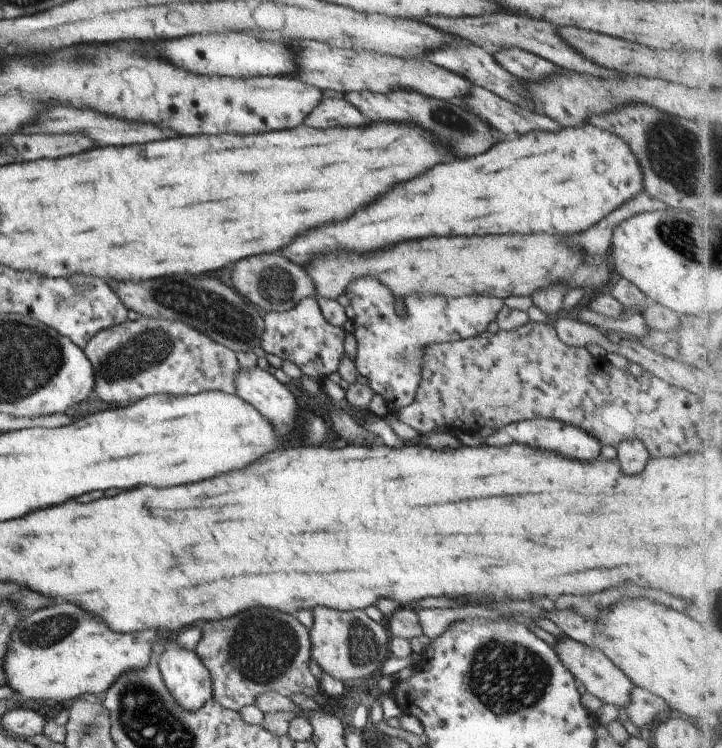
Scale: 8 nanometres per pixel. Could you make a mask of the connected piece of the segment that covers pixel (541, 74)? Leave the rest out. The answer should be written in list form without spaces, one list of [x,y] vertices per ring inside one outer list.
[[[501,50],[493,56],[509,74],[525,80],[525,82],[537,82],[541,78],[547,78],[551,74],[561,74],[559,67],[553,66],[551,62],[533,56],[523,50]]]

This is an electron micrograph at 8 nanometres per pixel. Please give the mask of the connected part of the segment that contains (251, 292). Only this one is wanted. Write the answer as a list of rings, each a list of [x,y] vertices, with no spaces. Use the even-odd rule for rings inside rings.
[[[259,254],[235,262],[231,272],[231,284],[247,302],[258,307],[262,313],[284,311],[303,298],[317,297],[309,276],[299,266],[289,264],[279,254]]]

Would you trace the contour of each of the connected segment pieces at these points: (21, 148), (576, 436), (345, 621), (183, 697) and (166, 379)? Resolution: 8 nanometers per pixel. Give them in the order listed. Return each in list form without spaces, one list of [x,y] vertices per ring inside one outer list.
[[[31,134],[31,136],[7,136],[1,138],[15,150],[15,160],[35,158],[59,158],[89,150],[93,142],[81,134]]]
[[[536,418],[525,421],[517,421],[516,423],[496,428],[494,432],[489,435],[489,438],[485,438],[485,444],[489,446],[495,446],[495,448],[501,448],[501,446],[507,446],[511,442],[523,442],[531,448],[537,448],[537,450],[545,450],[545,452],[555,452],[555,454],[561,454],[563,458],[575,458],[577,462],[591,462],[593,458],[599,456],[600,448],[603,446],[597,438],[593,438],[591,434],[585,434],[583,430],[579,430],[577,426],[571,426],[571,424],[563,424],[563,422],[557,422],[557,420],[551,420],[549,418]]]
[[[315,608],[308,634],[311,644],[310,660],[325,674],[344,684],[354,686],[358,683],[358,678],[379,673],[383,660],[392,657],[388,649],[390,637],[384,623],[374,622],[361,610],[341,612],[329,608]]]
[[[174,636],[167,637],[165,650],[157,657],[157,668],[175,704],[195,712],[212,697],[211,676],[195,656],[195,650],[179,648]]]
[[[161,317],[126,319],[99,330],[82,351],[93,366],[92,392],[107,404],[131,404],[151,394],[185,396],[207,390],[236,394],[233,380],[239,366],[234,353],[183,321]]]

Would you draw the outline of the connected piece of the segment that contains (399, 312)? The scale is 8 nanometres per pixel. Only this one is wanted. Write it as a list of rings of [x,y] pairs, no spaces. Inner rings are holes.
[[[363,276],[345,286],[343,296],[355,313],[352,320],[356,342],[354,365],[365,377],[367,388],[383,398],[388,412],[395,412],[415,398],[421,380],[421,350],[429,344],[455,342],[481,334],[499,309],[501,298],[471,295],[445,298],[433,294],[409,294],[397,299],[379,280]]]

